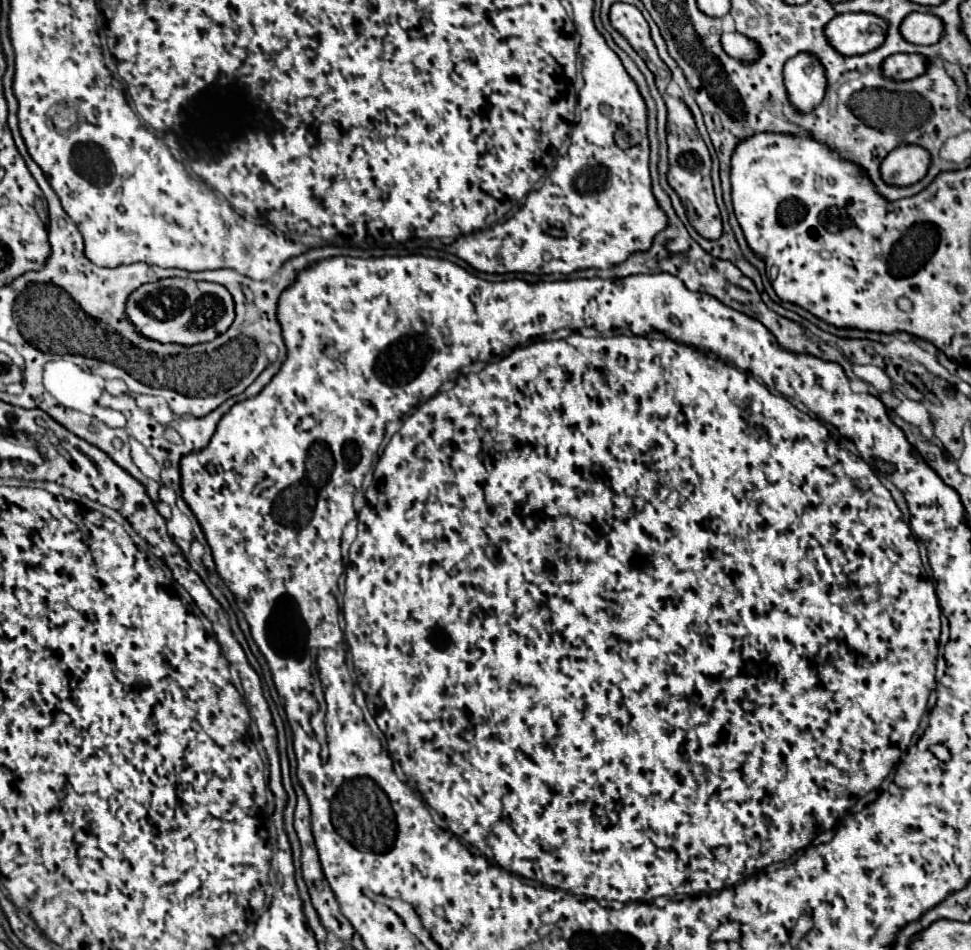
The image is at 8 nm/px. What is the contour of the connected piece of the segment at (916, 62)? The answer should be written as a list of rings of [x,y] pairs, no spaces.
[[[897,53],[889,59],[885,59],[885,77],[897,79],[897,81],[909,81],[927,71],[929,59],[919,53]]]

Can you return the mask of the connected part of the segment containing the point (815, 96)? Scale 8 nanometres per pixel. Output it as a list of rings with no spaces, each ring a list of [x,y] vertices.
[[[799,53],[785,63],[785,87],[789,101],[797,105],[799,111],[809,111],[817,107],[825,97],[827,75],[821,61],[811,53]]]

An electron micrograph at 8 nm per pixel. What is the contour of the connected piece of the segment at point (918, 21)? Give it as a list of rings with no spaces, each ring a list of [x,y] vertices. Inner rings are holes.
[[[911,13],[901,23],[901,33],[907,41],[917,45],[933,45],[943,37],[945,23],[931,13]]]

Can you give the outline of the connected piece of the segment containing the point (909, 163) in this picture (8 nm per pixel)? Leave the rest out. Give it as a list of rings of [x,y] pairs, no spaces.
[[[899,145],[881,163],[881,175],[889,185],[913,185],[925,177],[931,155],[921,145]]]

